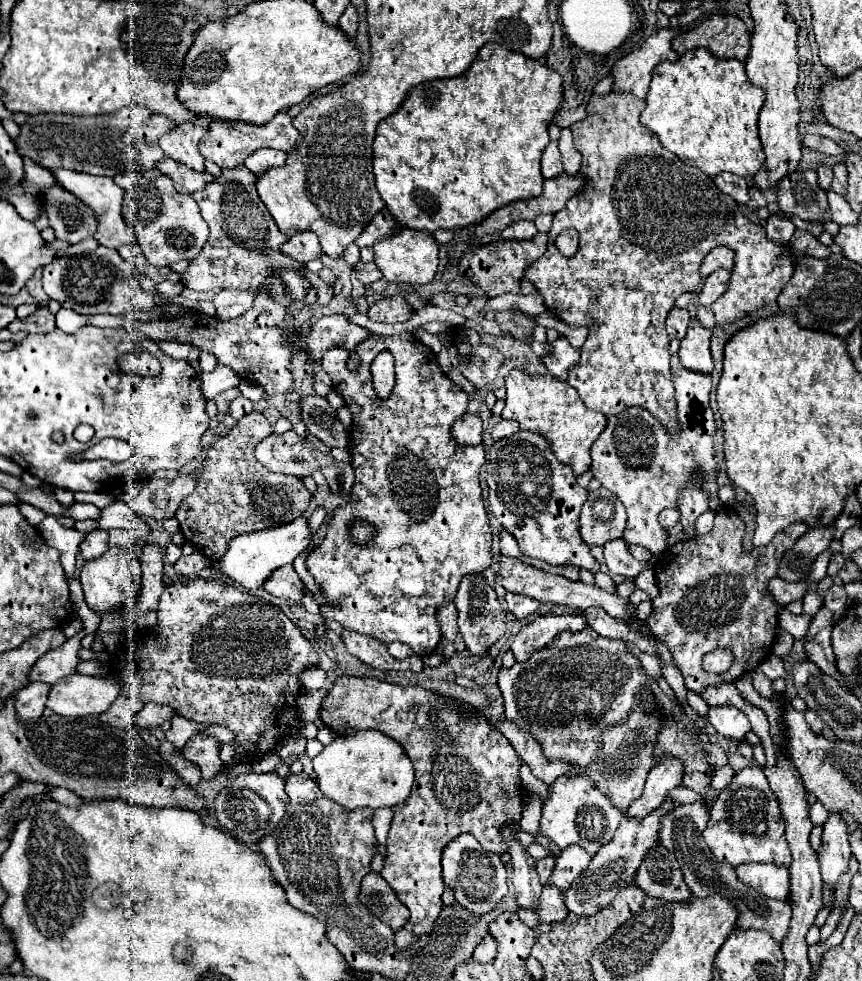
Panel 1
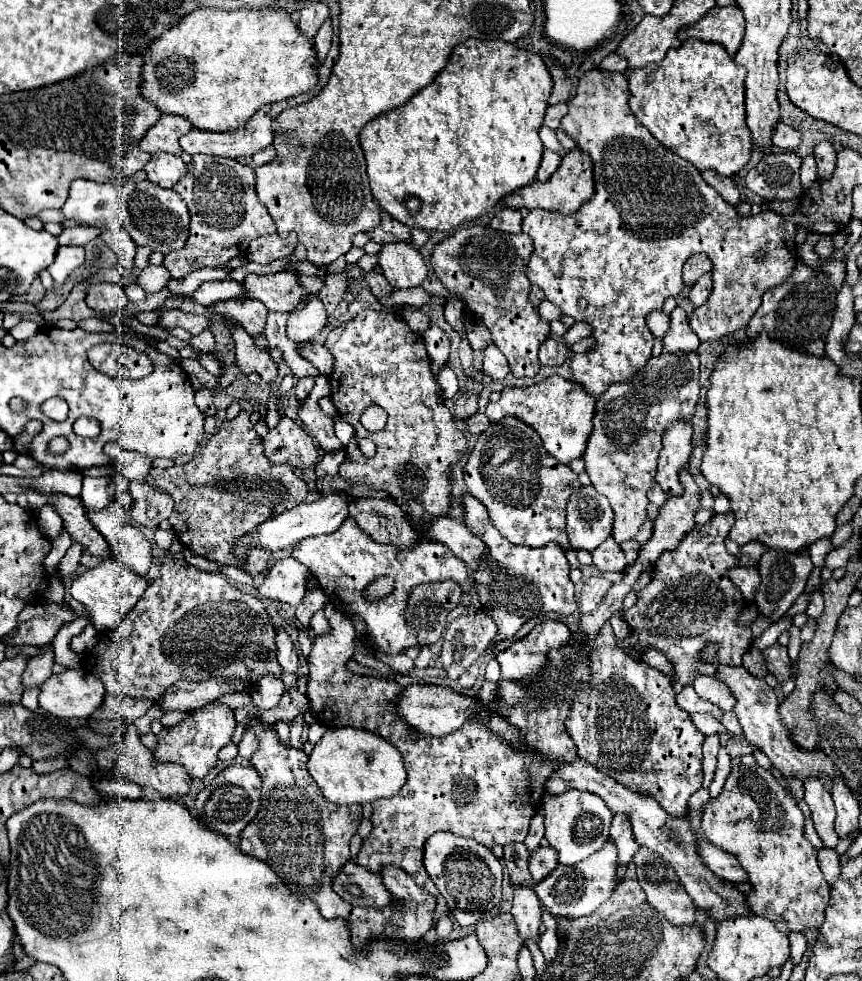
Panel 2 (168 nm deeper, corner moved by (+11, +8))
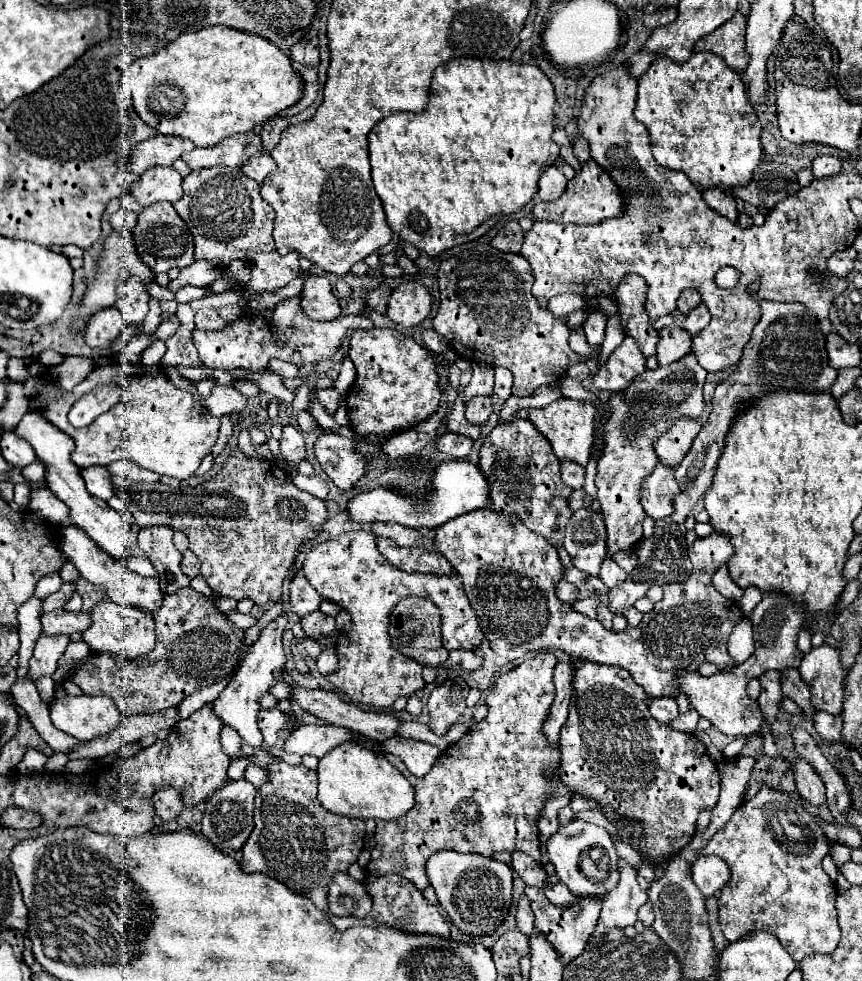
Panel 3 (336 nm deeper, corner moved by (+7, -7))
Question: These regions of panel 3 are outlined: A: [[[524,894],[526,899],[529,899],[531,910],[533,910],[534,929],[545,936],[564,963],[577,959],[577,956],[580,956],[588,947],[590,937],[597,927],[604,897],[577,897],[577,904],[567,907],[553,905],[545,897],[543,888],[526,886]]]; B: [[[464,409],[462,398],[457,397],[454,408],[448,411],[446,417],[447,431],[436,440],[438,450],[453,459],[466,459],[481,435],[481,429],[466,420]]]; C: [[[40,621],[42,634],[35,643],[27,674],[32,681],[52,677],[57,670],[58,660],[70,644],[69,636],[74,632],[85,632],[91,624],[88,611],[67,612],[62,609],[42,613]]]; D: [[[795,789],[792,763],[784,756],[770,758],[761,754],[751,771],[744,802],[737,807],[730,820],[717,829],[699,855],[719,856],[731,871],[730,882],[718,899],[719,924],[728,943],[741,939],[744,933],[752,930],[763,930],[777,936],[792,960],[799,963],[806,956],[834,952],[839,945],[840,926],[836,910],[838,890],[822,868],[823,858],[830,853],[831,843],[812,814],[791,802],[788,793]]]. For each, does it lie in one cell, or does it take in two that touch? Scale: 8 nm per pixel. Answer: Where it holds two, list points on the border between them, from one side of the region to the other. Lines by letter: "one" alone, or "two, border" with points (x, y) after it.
A: one
B: two, border (447, 431), (464, 433), (474, 440)
C: two, border (42, 634), (63, 634), (68, 636)
D: two, border (787, 793), (772, 787), (762, 786), (751, 798), (744, 800)

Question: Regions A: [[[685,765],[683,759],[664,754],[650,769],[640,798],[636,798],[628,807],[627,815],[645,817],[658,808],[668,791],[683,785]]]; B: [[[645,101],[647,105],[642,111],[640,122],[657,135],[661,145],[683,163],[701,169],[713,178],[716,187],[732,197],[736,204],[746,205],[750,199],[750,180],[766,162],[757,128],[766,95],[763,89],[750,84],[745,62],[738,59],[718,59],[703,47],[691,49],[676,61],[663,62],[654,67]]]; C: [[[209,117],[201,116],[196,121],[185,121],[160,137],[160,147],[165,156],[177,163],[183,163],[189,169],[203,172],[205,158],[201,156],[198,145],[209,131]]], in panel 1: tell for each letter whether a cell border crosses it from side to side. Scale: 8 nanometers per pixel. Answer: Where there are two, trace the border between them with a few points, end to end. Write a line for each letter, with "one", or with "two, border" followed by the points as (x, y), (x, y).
A: one
B: two, border (713, 178), (720, 172), (731, 171), (750, 179)
C: one

